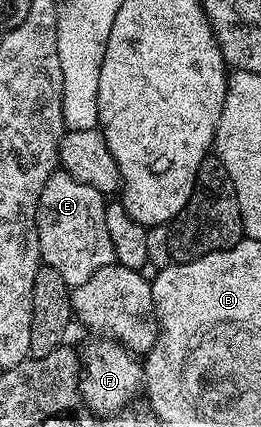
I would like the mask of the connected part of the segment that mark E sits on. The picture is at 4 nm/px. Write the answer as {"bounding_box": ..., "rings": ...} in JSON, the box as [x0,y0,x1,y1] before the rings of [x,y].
{"bounding_box":[35,170,115,289],"rings":[[[62,170],[55,171],[41,190],[35,215],[39,255],[42,263],[53,266],[65,278],[70,289],[89,282],[99,268],[115,263],[113,242],[109,242],[109,230],[105,230],[107,206],[104,193],[77,182],[77,178]]]}

